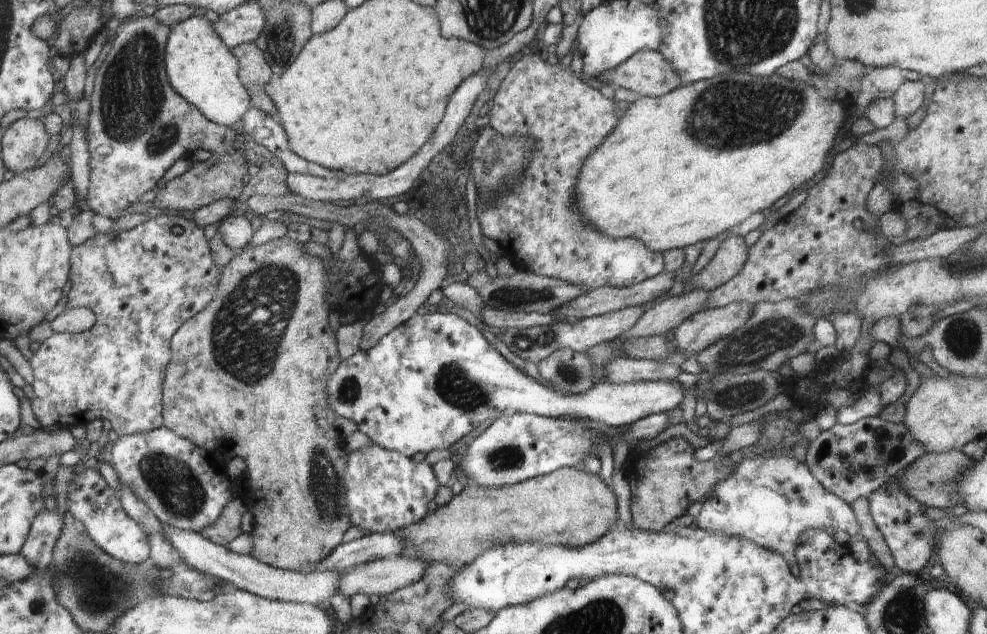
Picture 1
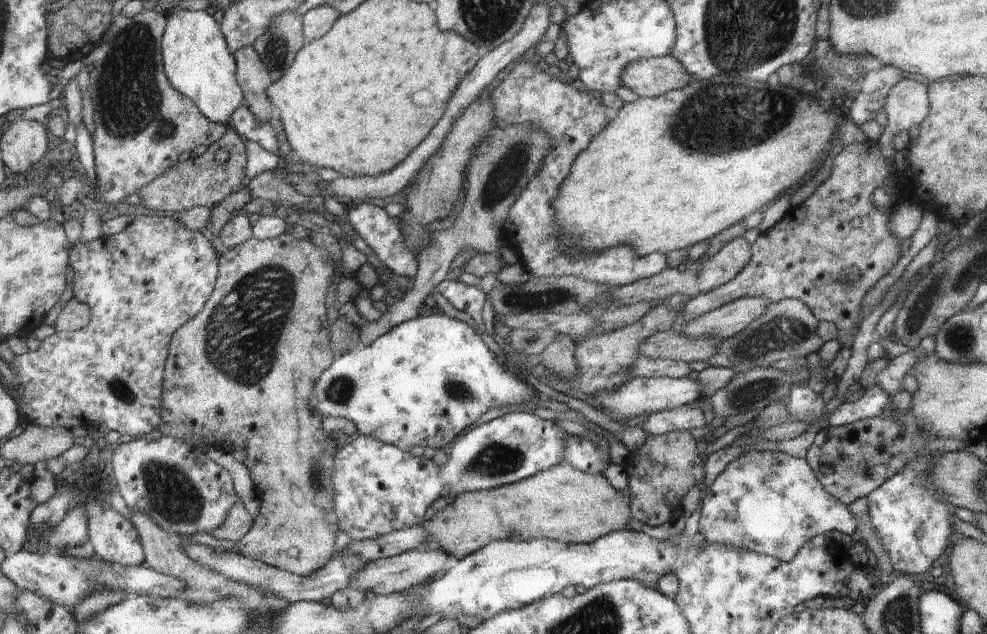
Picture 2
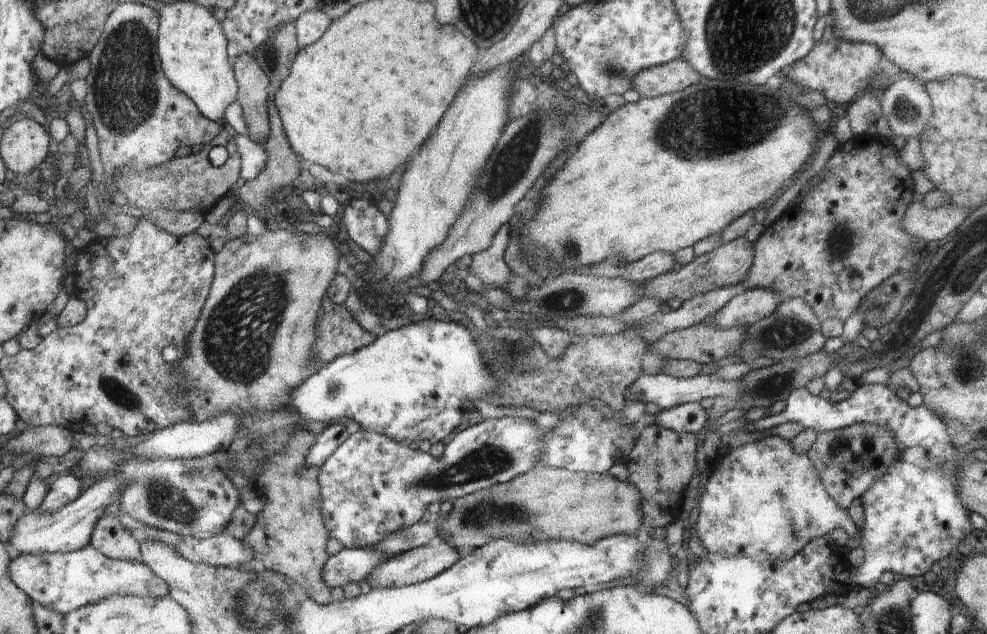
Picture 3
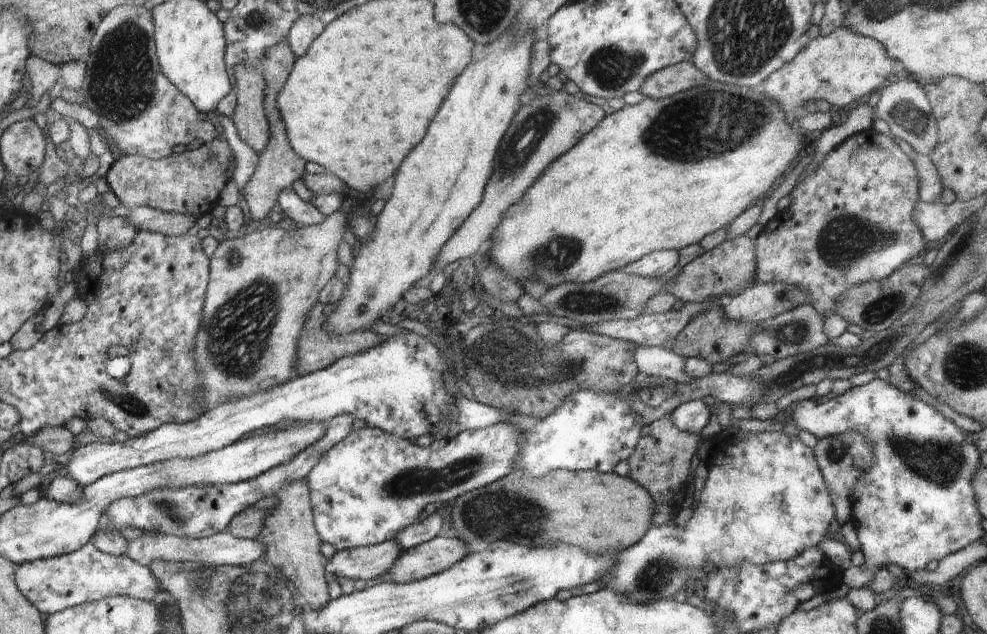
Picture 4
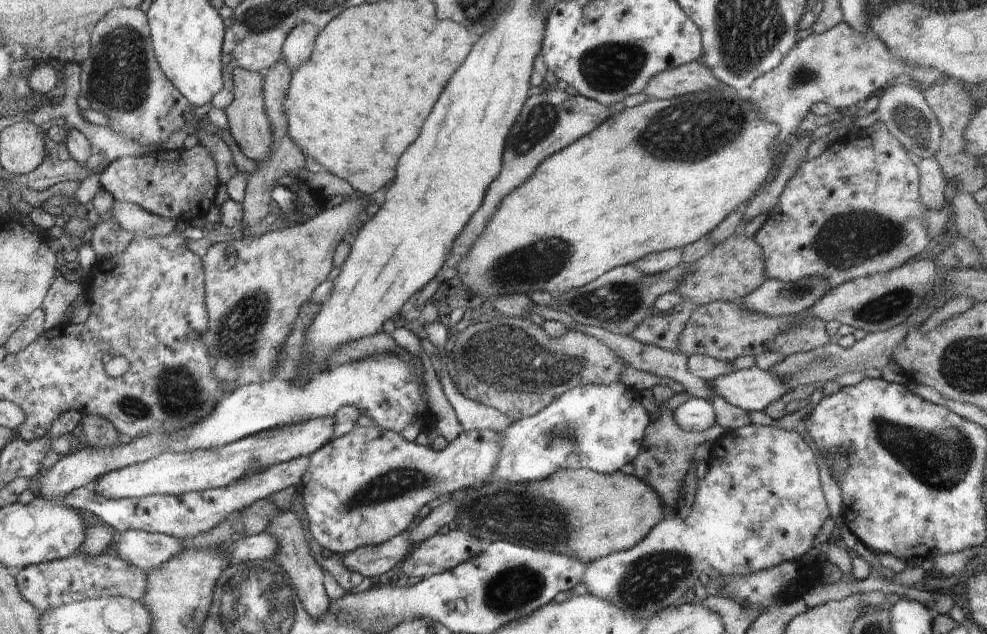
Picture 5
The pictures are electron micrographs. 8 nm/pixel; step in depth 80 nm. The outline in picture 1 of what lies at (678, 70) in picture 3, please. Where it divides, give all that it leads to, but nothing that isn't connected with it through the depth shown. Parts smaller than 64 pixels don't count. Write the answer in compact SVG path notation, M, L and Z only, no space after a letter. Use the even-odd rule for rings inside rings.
M648 49L634 53L622 65L604 71L599 79L615 89L623 86L646 97L661 97L682 85L679 73L664 55Z

